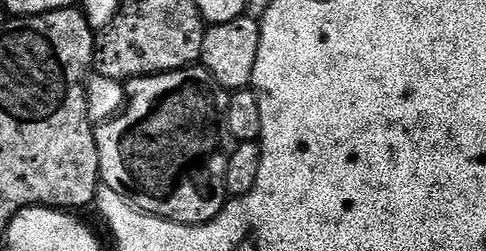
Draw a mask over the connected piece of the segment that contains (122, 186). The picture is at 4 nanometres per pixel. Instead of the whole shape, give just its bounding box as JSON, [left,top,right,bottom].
[95,66,230,224]

